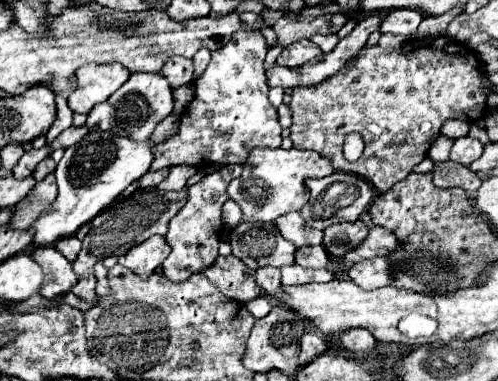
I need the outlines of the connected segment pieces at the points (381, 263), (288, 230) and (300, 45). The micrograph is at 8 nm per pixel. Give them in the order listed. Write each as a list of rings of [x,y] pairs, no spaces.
[[[376,257],[376,259],[368,259],[368,261],[360,261],[360,263],[352,265],[348,269],[348,277],[358,287],[362,287],[366,291],[372,291],[372,289],[378,289],[378,287],[392,283],[386,257]]]
[[[290,213],[274,221],[278,231],[284,239],[292,241],[296,247],[308,247],[308,245],[320,245],[322,243],[322,231],[310,229],[306,223],[302,223],[300,213]]]
[[[308,39],[304,41],[296,41],[290,47],[284,47],[284,51],[280,53],[280,57],[276,59],[276,65],[288,67],[288,69],[298,69],[310,61],[320,61],[322,59],[322,51]]]

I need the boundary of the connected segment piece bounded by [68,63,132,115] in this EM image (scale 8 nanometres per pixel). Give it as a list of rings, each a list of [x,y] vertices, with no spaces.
[[[122,63],[82,67],[78,71],[78,91],[74,91],[68,99],[70,109],[88,115],[94,105],[104,103],[116,89],[120,89],[130,75],[132,71],[128,71]]]

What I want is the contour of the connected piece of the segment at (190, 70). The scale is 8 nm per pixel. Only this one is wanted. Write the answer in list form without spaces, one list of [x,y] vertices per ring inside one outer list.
[[[184,57],[166,59],[160,73],[168,79],[168,85],[172,89],[178,89],[178,87],[194,81],[194,65],[190,59],[184,59]]]

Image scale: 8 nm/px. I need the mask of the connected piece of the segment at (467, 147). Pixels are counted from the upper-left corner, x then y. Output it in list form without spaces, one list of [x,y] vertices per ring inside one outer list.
[[[472,137],[456,139],[452,149],[450,149],[450,159],[456,163],[462,163],[462,165],[470,165],[480,155],[482,155],[482,143],[478,139],[472,139]]]

